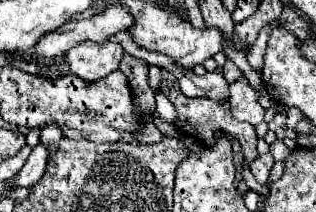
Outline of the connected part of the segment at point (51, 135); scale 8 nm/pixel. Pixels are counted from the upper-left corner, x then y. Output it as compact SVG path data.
M47 125L47 129L41 131L41 143L45 143L49 147L51 155L55 153L55 147L59 145L61 137L63 137L63 131L59 125Z

